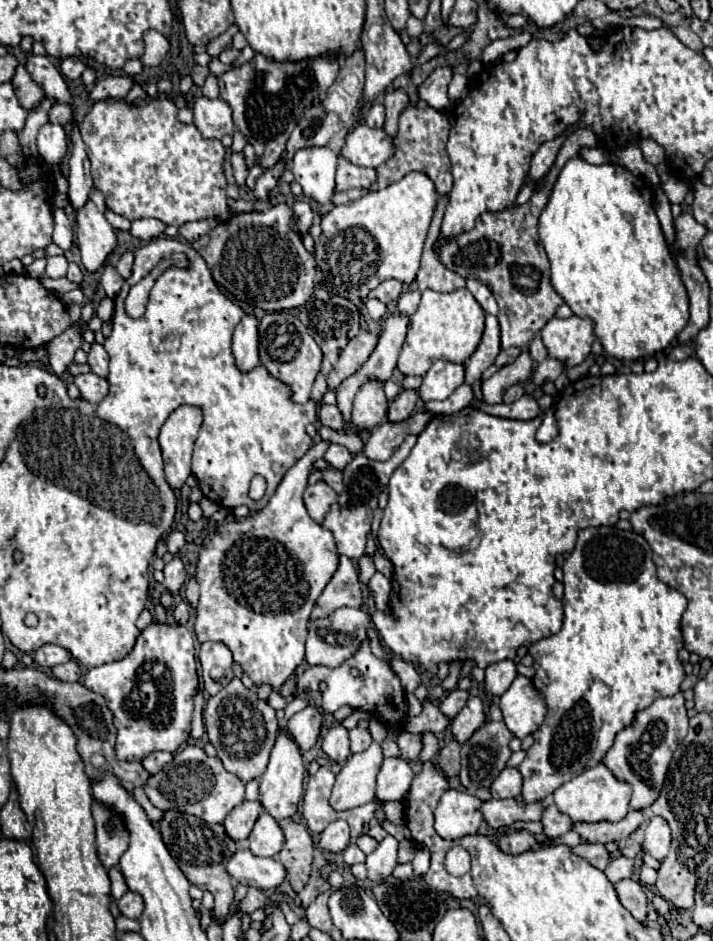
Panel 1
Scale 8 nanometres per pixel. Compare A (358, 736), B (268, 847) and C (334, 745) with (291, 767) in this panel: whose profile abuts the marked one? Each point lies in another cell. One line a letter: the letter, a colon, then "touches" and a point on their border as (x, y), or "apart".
A: apart
B: touches (272, 816)
C: apart

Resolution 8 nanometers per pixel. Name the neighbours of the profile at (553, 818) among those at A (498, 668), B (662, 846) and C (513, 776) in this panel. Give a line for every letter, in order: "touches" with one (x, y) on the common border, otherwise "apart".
A: apart
B: apart
C: apart

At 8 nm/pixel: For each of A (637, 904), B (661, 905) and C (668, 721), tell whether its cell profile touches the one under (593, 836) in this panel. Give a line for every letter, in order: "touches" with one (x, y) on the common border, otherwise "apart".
A: apart
B: apart
C: touches (638, 808)

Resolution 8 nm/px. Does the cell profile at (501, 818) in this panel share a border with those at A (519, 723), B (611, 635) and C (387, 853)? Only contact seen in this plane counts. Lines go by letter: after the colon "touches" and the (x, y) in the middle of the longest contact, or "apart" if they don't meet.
A: apart
B: touches (531, 801)
C: apart

